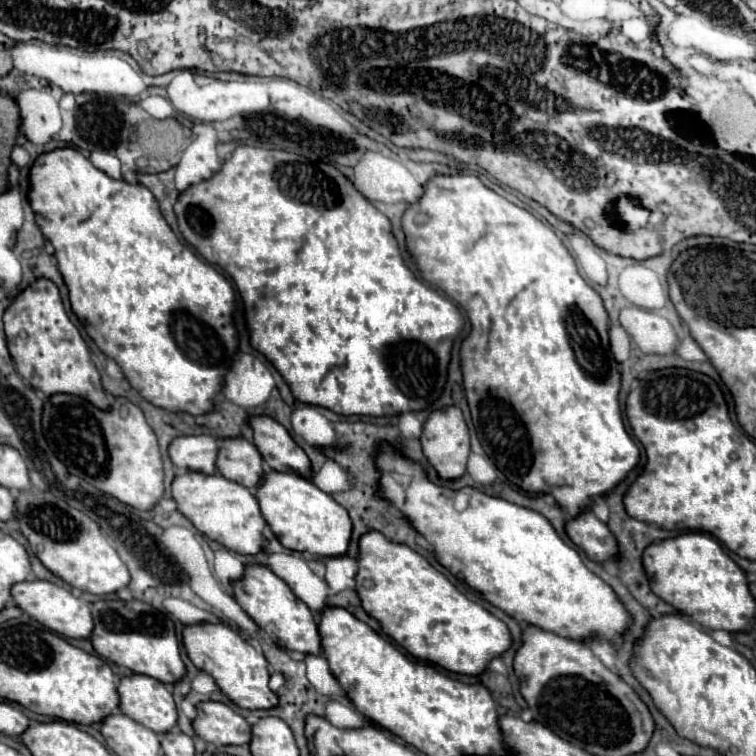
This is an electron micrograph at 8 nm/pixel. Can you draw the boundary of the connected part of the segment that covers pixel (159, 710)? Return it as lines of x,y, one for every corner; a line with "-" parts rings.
145,674
123,676
117,684
119,708
131,720
163,734
177,724
177,710
167,686

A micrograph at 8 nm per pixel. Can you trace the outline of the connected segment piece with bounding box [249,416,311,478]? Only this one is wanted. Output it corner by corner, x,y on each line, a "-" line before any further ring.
251,416
249,426
253,430
253,444
265,460
265,468
279,472
297,472
311,478
311,462
307,454
293,442
289,432
271,416

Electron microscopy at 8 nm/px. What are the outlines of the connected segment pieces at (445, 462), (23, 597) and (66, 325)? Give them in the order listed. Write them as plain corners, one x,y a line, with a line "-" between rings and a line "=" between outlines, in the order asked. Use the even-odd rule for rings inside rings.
449,406
445,410
433,410
429,414
427,422
423,424
423,434
421,434
419,440
421,440
421,446
423,446
423,454
433,464
433,468
439,472
441,478
455,480
455,478
463,476
471,446
469,446
467,424
465,424
463,414
457,406
=
25,580
21,584
13,584
13,602
25,614
29,614
39,624
47,626
49,630
67,636
67,638
89,638
93,632
93,618
89,612
89,604
75,598
69,590
45,582
45,580
=
39,278
21,290
5,308
3,326
7,326
7,348
15,360
15,368
33,388
39,388
47,396
57,392
75,394
97,408
109,406
109,400
113,398
105,394
101,376
89,358
89,348
69,320
59,290
51,280

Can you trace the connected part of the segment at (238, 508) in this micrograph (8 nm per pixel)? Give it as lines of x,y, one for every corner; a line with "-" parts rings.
183,472
173,478
171,494
177,504
177,510
183,516
187,516
191,524
209,540
215,540
223,544
225,548
239,552
239,554
257,554
263,548
261,530
267,524
261,516
253,490
233,480
227,480
221,474
205,476
203,472

